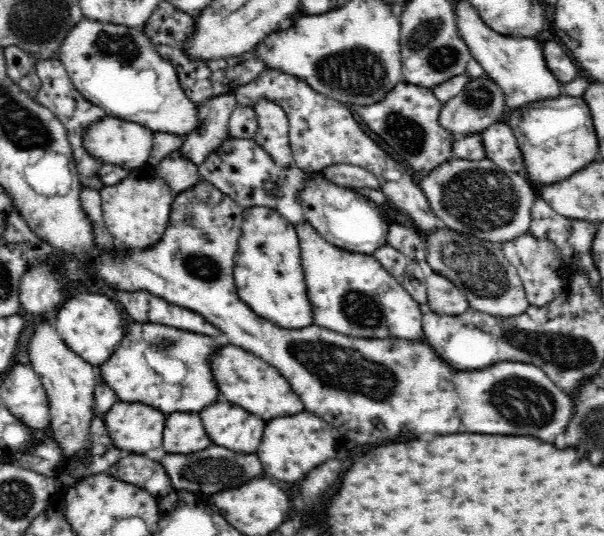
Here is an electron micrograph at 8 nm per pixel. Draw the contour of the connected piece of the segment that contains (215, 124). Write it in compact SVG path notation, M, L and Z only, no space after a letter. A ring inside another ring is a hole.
M233 93L214 96L198 106L199 125L185 137L178 151L194 164L202 164L212 150L218 148L229 134L229 118L238 102Z

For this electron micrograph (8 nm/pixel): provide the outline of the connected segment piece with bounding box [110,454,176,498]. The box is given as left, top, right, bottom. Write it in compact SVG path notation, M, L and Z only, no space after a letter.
M138 454L120 458L114 466L110 466L110 476L122 478L124 482L139 486L159 498L171 496L176 491L171 478L159 462Z

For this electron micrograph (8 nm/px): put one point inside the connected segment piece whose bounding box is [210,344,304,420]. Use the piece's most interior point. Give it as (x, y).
(244, 380)

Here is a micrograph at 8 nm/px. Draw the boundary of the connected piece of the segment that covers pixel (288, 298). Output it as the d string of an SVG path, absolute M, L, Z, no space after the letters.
M262 205L246 207L233 277L238 297L266 321L284 329L306 328L313 324L314 314L303 275L301 250L295 225L277 210Z

